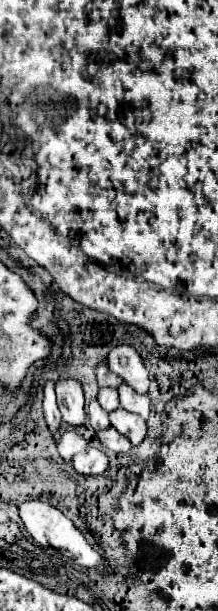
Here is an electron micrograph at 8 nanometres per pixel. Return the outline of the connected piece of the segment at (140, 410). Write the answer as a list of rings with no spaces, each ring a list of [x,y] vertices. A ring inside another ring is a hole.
[[[127,382],[119,386],[119,400],[121,400],[121,408],[127,408],[129,412],[137,412],[145,420],[149,418],[149,396],[139,394]]]

